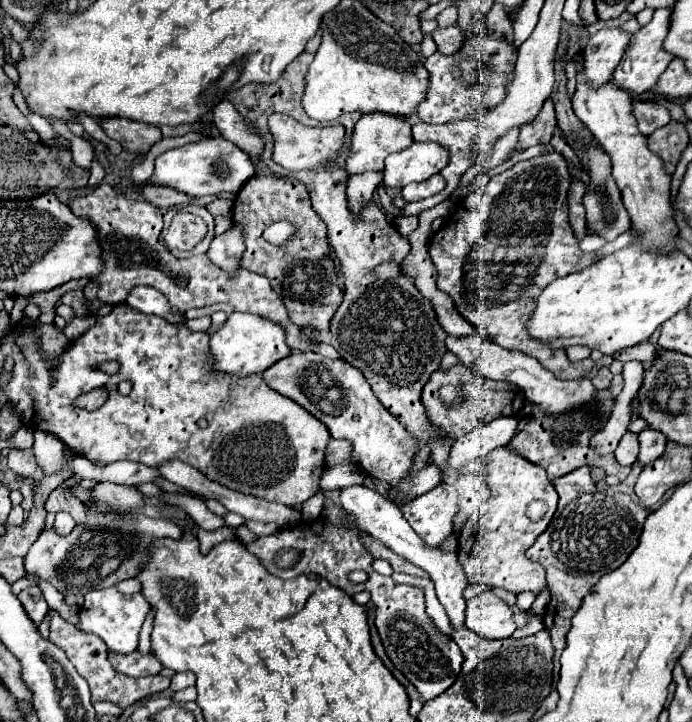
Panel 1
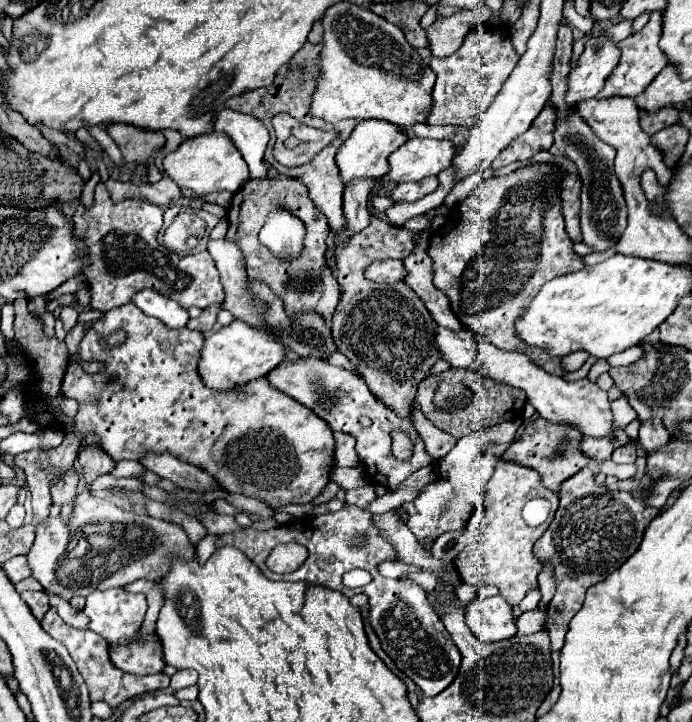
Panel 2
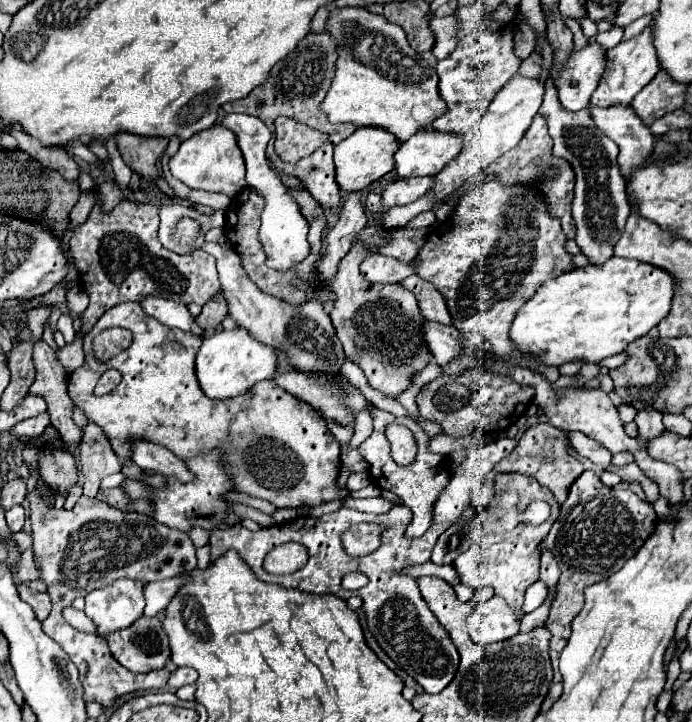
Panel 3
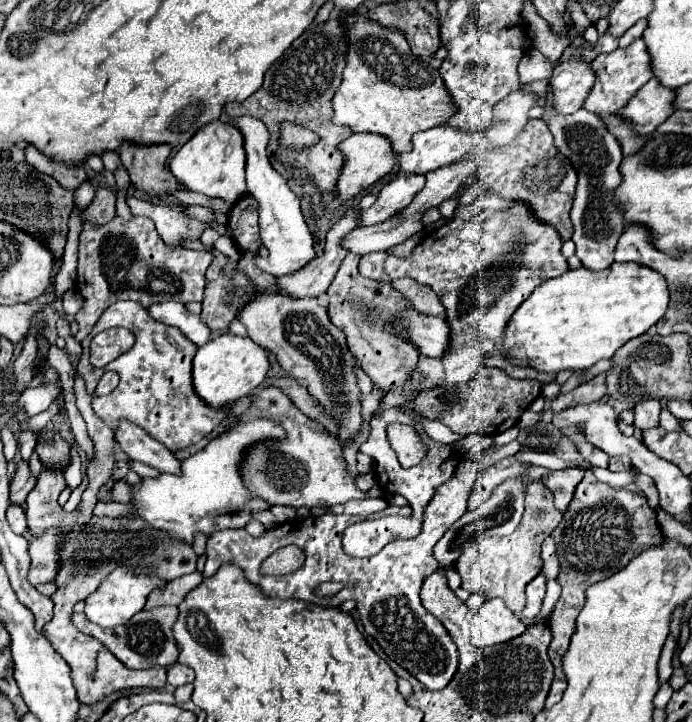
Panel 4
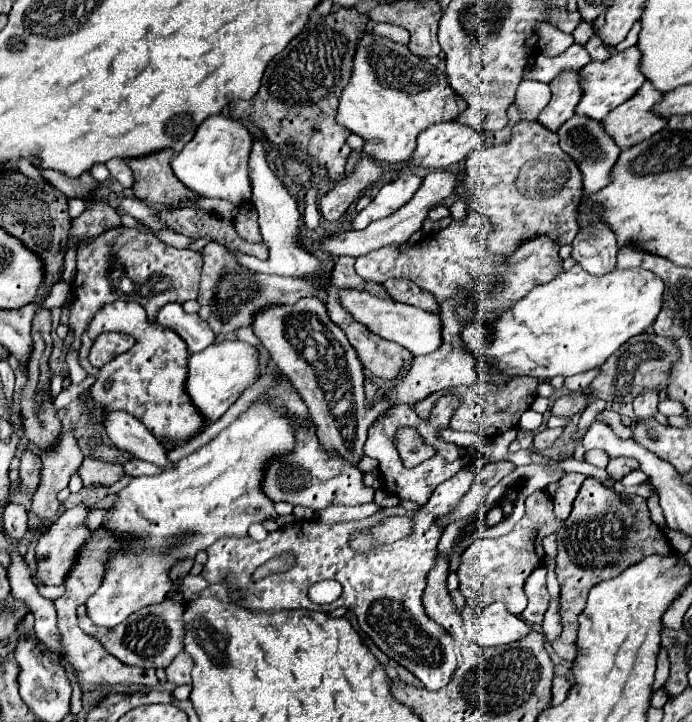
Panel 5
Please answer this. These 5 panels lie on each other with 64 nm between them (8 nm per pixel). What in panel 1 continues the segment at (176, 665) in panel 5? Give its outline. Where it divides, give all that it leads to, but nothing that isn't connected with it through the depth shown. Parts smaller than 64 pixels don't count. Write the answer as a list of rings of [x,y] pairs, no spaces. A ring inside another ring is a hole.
[[[180,672],[180,674],[174,674],[170,690],[178,692],[178,690],[184,690],[184,688],[194,686],[194,684],[196,684],[196,676],[192,672]]]

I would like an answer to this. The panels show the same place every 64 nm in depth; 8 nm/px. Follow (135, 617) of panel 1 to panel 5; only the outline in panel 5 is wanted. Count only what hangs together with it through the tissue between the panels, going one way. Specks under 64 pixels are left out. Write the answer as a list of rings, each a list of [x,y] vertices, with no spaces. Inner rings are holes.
[[[276,374],[276,378],[282,380],[278,388],[258,398],[236,422],[224,428],[206,446],[176,462],[172,470],[134,478],[118,492],[118,500],[106,516],[104,526],[122,538],[124,544],[122,552],[108,564],[96,596],[86,600],[86,612],[94,624],[114,628],[132,612],[162,602],[168,594],[168,570],[172,564],[206,550],[218,536],[246,536],[252,522],[262,522],[268,516],[274,516],[280,526],[294,522],[294,516],[276,516],[272,500],[260,492],[266,460],[286,454],[294,446],[290,416],[298,418],[296,422],[310,418],[304,400],[292,388],[288,376]],[[268,396],[274,398],[274,402],[266,402]],[[134,536],[146,538],[146,542],[136,546],[130,542]]]

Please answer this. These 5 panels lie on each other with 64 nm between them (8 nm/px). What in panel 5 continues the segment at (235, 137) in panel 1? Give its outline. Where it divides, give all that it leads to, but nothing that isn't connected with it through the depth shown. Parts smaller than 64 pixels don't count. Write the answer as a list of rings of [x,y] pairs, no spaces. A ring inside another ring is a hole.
[[[250,126],[252,132],[252,152],[250,152],[250,186],[252,186],[252,204],[258,210],[258,224],[262,238],[266,246],[270,248],[268,260],[258,260],[258,258],[242,254],[235,250],[229,250],[234,258],[246,266],[252,272],[262,272],[262,274],[278,274],[278,276],[310,276],[322,268],[320,260],[304,246],[304,236],[300,228],[300,212],[298,212],[298,202],[290,194],[290,190],[284,186],[284,182],[270,170],[266,162],[266,150],[264,150],[264,132],[256,126]]]

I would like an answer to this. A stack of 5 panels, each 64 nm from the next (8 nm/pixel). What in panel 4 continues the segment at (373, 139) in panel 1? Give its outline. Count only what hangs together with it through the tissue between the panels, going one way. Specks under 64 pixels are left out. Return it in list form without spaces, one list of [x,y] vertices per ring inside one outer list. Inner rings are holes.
[[[366,132],[366,134],[352,134],[350,138],[346,138],[344,142],[338,144],[340,154],[344,156],[344,164],[338,176],[338,186],[336,186],[336,198],[328,204],[330,210],[340,208],[346,200],[354,198],[358,192],[370,188],[376,180],[380,180],[384,174],[388,174],[392,170],[392,166],[396,164],[396,154],[392,150],[390,141],[379,134]]]

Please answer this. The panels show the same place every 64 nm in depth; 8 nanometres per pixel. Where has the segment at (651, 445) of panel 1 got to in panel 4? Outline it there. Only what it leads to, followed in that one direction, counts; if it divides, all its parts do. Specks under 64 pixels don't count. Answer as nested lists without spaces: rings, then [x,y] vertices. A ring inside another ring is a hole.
[[[644,400],[642,404],[634,406],[634,426],[640,430],[650,430],[660,426],[660,402],[658,400]]]

